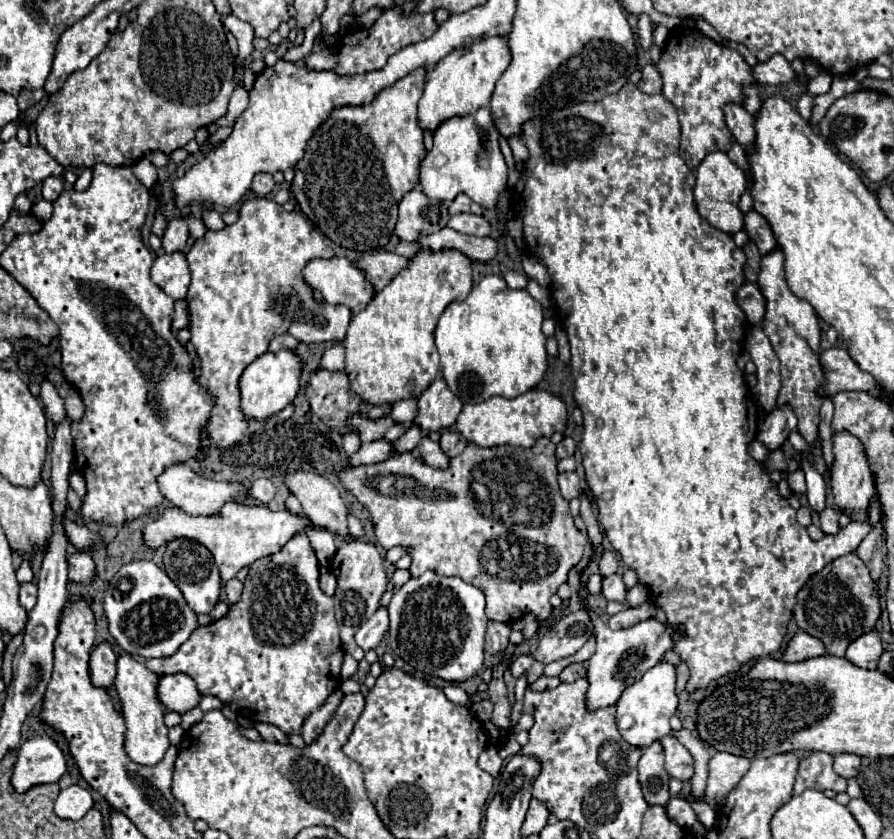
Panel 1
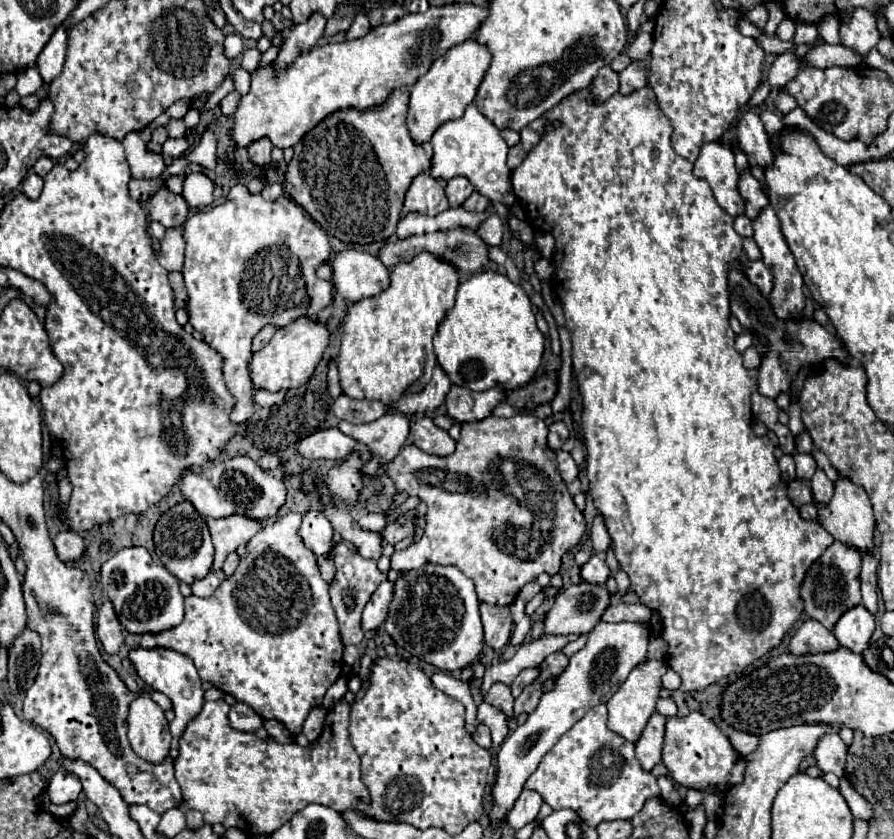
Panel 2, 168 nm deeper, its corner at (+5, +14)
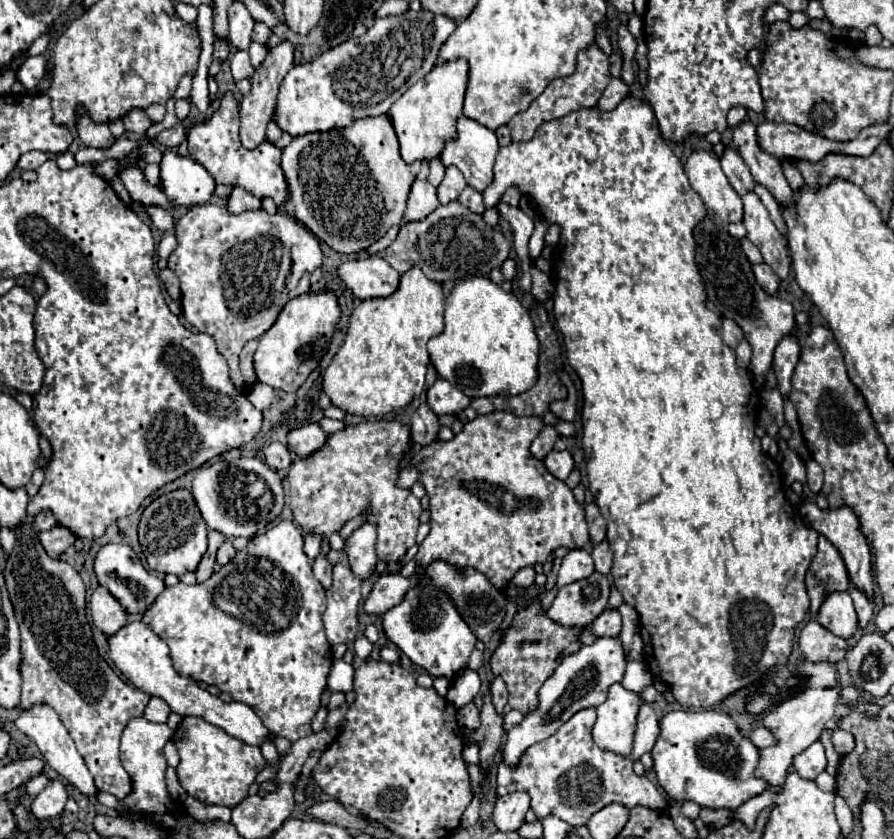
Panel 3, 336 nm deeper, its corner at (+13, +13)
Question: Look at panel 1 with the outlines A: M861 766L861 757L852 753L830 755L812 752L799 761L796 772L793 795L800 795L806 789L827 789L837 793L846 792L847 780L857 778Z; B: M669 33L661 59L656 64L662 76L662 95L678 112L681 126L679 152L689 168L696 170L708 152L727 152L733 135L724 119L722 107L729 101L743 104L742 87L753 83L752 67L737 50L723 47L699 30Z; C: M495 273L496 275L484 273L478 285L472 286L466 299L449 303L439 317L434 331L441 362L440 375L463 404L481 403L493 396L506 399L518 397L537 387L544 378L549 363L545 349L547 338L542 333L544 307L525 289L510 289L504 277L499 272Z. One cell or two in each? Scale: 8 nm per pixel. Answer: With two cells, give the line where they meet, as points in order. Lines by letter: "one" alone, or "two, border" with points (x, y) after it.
A: two, border (834, 756), (833, 768), (846, 780)
B: one
C: one

